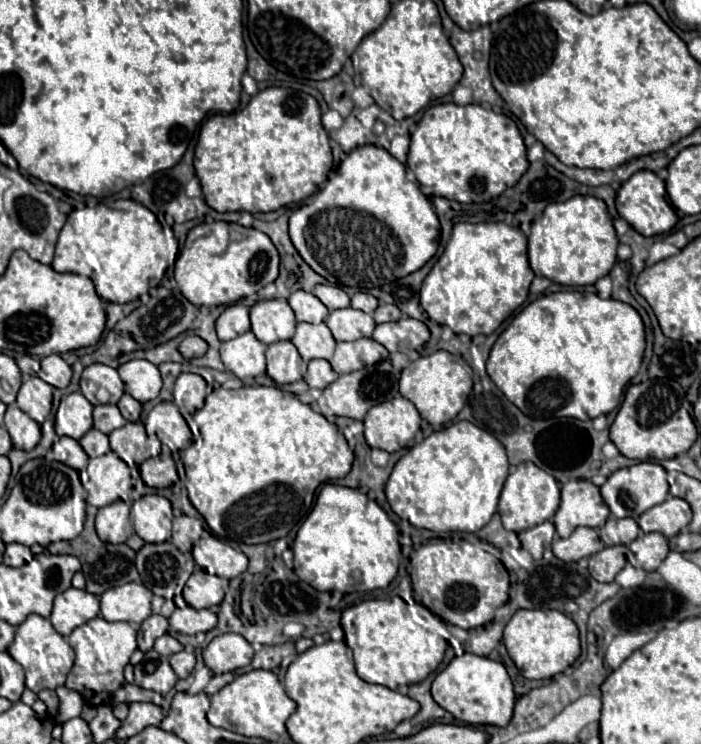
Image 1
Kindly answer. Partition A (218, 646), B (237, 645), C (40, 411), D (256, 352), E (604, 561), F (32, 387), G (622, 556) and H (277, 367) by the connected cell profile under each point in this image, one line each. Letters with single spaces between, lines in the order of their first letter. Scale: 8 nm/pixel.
A B
C F
D
E G
H

